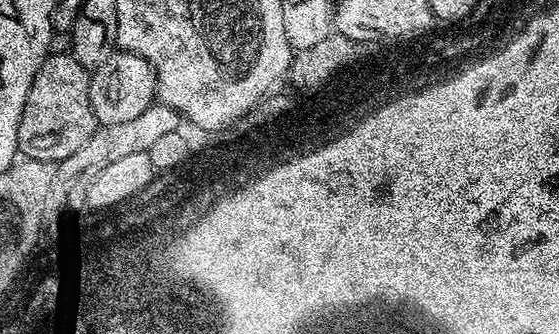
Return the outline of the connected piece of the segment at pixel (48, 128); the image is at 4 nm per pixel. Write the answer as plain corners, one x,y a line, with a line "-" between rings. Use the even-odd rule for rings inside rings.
71,53
51,54
38,75
34,75
30,95
26,95
26,107
18,125
19,152
29,161
63,163
97,128
94,107
90,105
90,70
82,67

